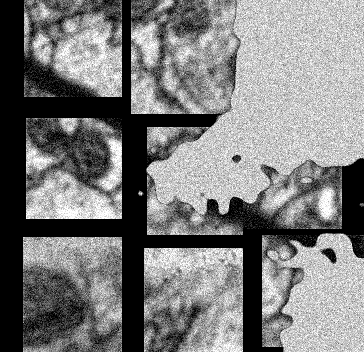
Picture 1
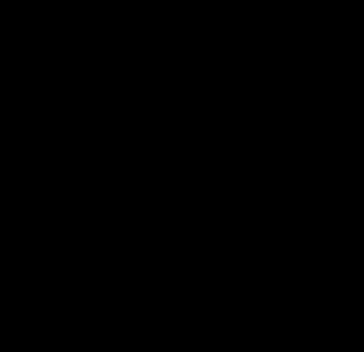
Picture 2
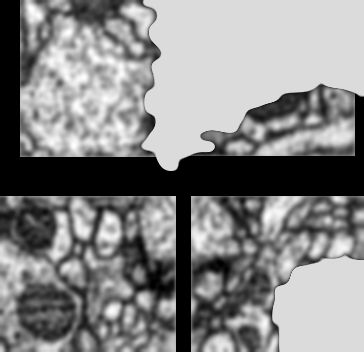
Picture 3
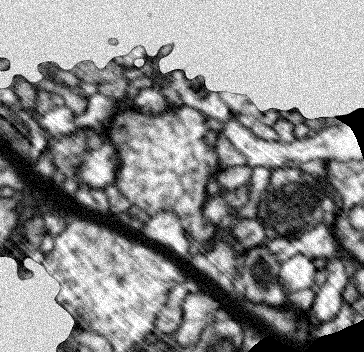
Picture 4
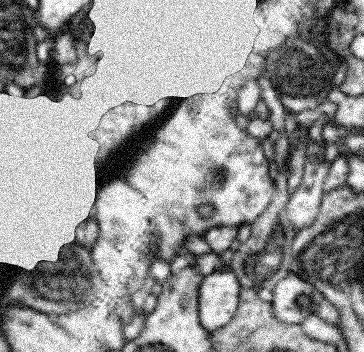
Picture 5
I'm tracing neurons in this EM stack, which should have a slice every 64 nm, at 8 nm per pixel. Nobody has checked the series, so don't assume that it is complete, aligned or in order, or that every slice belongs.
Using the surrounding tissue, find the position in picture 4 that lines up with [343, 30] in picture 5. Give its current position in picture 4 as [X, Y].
[344, 241]

